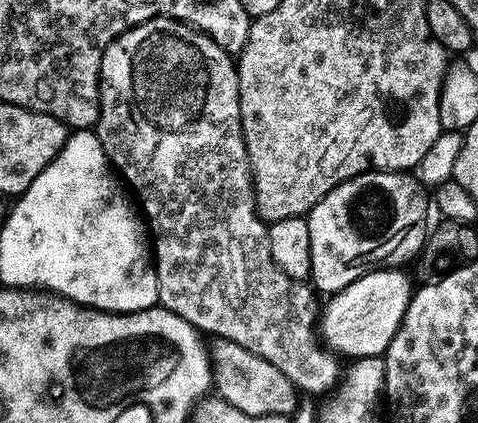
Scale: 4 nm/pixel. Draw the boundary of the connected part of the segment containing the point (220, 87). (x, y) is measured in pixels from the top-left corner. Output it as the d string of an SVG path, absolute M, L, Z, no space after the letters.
M155 16L153 20L143 20L142 23L126 29L121 36L112 40L102 54L100 117L94 126L94 131L102 142L104 153L107 154L113 169L123 177L134 196L136 191L135 199L146 217L146 224L154 241L154 263L160 291L159 303L169 308L174 314L178 314L186 322L190 322L201 333L209 337L212 335L212 338L229 340L266 358L266 362L278 366L278 370L282 370L282 374L286 374L286 378L290 378L290 382L294 382L301 393L328 392L332 388L332 383L336 379L337 381L341 379L342 370L340 374L340 364L335 360L337 357L325 347L318 335L322 304L321 301L316 301L317 293L313 285L292 280L283 272L275 261L274 254L271 253L269 225L262 219L256 202L256 181L252 177L252 162L248 157L248 147L244 141L244 131L240 121L240 79L236 70L237 65L233 57L191 24L186 24L182 20L173 20L170 16Z

